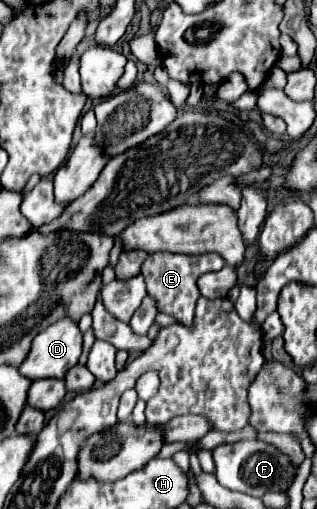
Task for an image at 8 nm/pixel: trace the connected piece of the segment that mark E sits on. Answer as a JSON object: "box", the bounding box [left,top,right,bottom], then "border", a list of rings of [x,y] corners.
{"box":[141,252,223,326],"border":[[[157,252],[149,254],[147,260],[141,266],[141,274],[147,284],[147,294],[155,298],[157,310],[163,314],[171,314],[177,318],[177,322],[191,326],[193,314],[195,314],[195,302],[199,300],[201,292],[197,288],[197,280],[201,274],[211,270],[223,268],[223,258],[219,254],[201,254],[201,256],[189,256],[189,254],[171,254],[171,252]]]}

